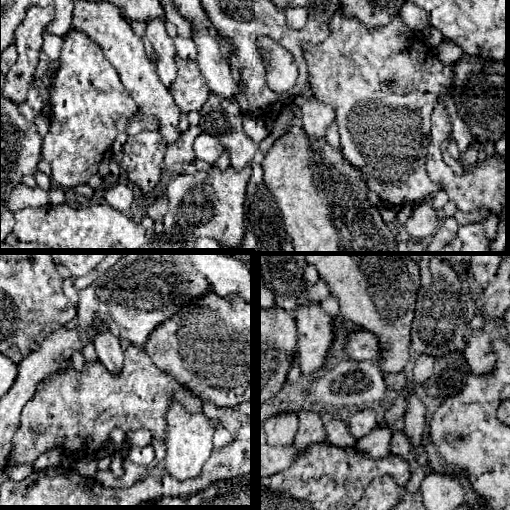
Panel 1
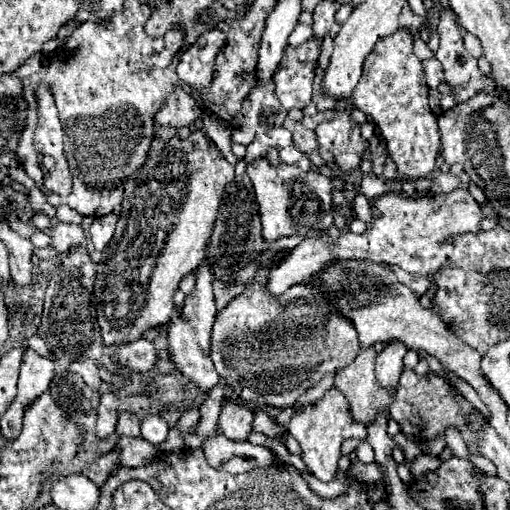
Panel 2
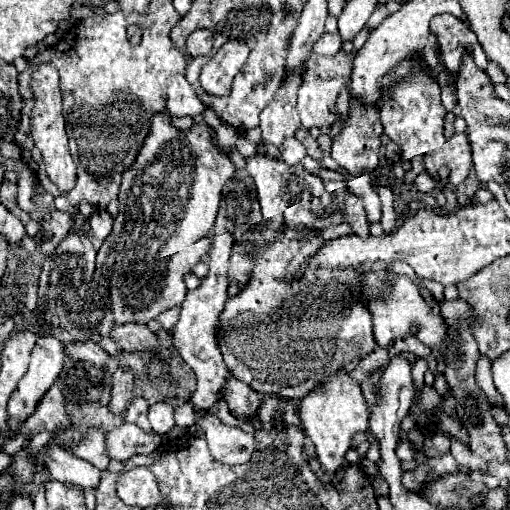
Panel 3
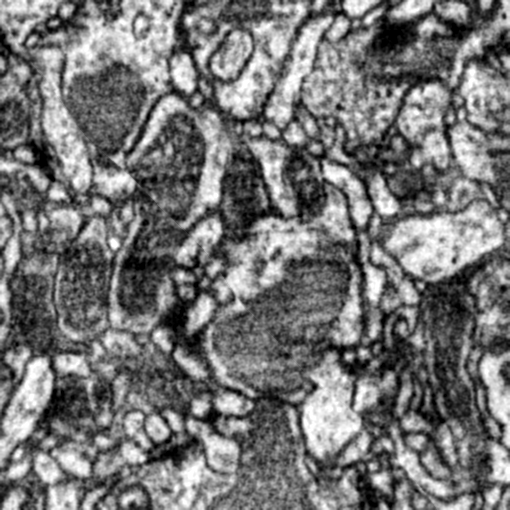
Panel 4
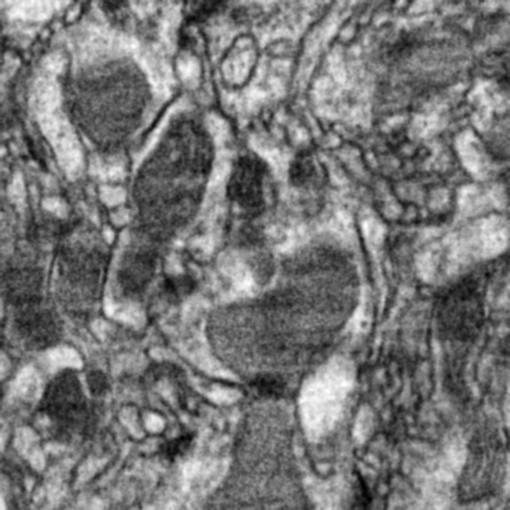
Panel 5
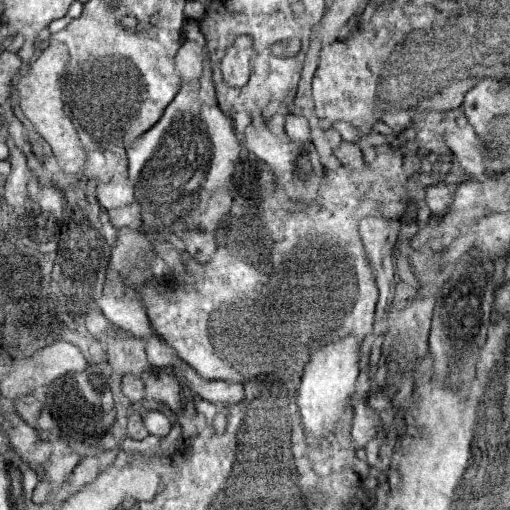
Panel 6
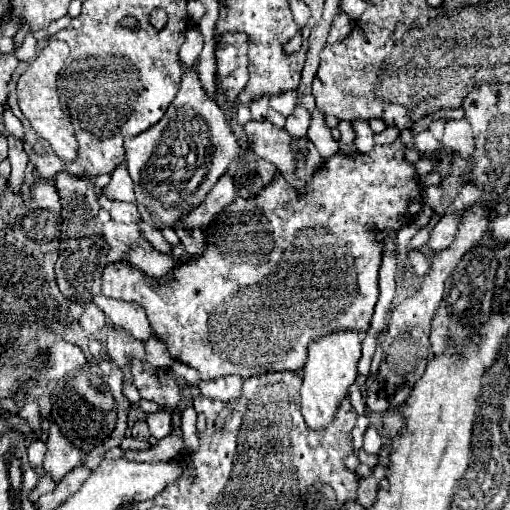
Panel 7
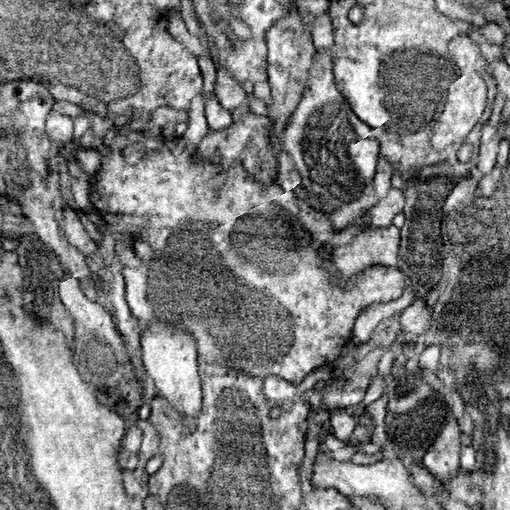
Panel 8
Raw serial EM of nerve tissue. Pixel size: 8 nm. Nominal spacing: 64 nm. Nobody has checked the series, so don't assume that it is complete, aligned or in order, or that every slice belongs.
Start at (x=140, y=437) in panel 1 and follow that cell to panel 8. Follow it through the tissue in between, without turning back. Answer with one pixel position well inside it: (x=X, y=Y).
(x=169, y=357)

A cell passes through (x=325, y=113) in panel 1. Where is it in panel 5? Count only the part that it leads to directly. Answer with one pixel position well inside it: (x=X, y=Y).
(x=189, y=68)

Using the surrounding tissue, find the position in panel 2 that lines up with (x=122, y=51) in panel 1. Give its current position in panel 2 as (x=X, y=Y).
(x=358, y=43)

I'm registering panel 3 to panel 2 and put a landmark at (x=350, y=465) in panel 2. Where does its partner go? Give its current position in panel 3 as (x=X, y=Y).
(x=356, y=463)

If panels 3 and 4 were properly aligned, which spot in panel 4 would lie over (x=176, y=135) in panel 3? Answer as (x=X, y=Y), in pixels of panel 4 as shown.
(x=180, y=123)

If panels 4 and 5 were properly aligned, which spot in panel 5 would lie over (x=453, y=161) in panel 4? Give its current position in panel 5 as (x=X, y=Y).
(x=459, y=168)

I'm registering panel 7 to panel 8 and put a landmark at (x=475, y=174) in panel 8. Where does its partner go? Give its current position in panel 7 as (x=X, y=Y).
(x=27, y=170)

